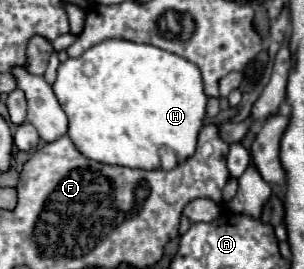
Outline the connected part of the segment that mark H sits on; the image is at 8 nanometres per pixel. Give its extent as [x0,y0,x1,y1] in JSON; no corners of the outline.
[53,39,207,169]

